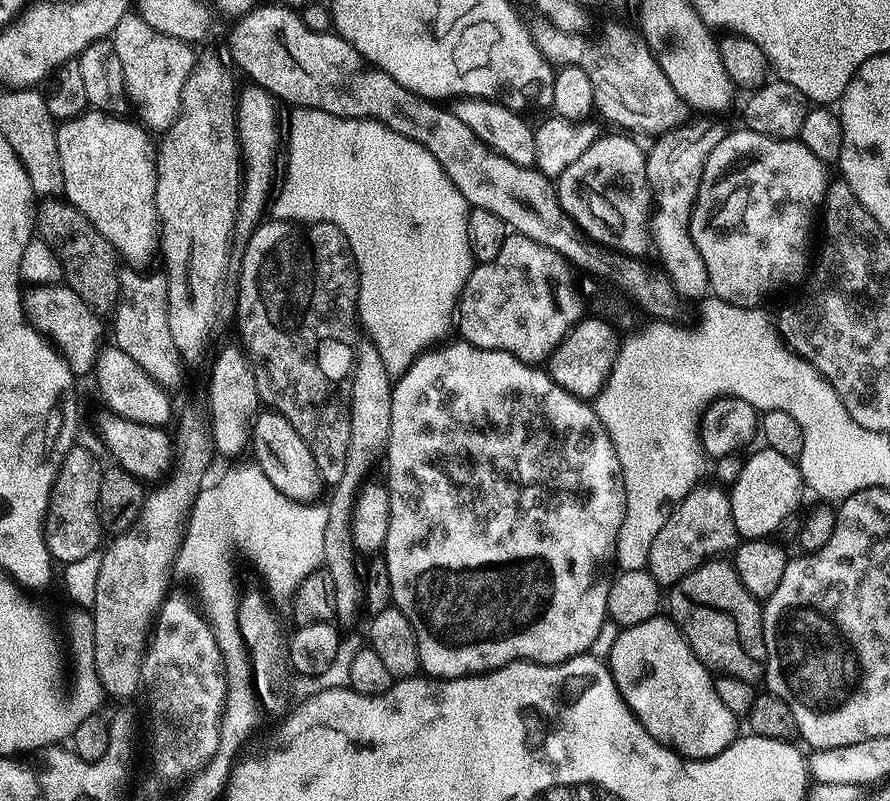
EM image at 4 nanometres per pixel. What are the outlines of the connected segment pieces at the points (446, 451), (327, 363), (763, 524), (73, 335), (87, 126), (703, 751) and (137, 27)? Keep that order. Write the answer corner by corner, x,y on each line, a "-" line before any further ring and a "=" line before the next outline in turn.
462,338
457,339
457,344
448,343
421,352
392,389
390,434
386,443
390,516
382,559
390,574
393,605
414,626
420,667
429,677
457,680
460,676
475,676
504,664
515,664
517,660
564,664
570,658
585,655
594,638
598,638
598,630
609,619
608,595
614,579
616,539
626,514
626,490
614,442
602,426
595,407
555,384
543,367
523,364
509,352
467,344
=
269,219
269,224
261,223
251,229
252,237
244,248
244,257
240,260
240,293
236,296
236,324
240,327
240,334
244,338
242,347
248,353
248,361
252,363
252,373
256,389
260,395
261,405
267,406
271,411
282,414
294,430
310,446
310,454
314,454
318,474
325,485
334,486
342,482
342,474
346,471
346,456
350,454
350,414
352,413
352,370
356,366
356,350
358,335
358,273
356,259
348,248
346,238
333,224
319,222
301,226
296,222
287,220
=
766,446
761,447
761,452
754,453
752,457
749,455
742,466
742,474
738,474
738,478
730,485
737,533
744,540
771,537
786,522
786,518
797,511
800,488
802,492
797,461
782,458
778,450
770,450
=
63,283
58,284
38,284
29,287
24,292
24,313
34,327
47,336
49,341
62,353
64,361
70,366
70,370
78,378
84,378
84,375
91,373
96,366
96,360
99,359
104,340
104,328
100,325
101,317
92,311
92,308
74,290
65,286
=
85,110
81,116
75,116
73,120
63,121
56,129
56,137
58,138
58,162
62,162
62,178
64,179
63,199
69,200
78,210
82,210
82,214
86,214
86,218
90,218
90,222
98,230
98,234
102,234
102,238
106,238
106,242
110,242
116,247
117,253
121,257
128,259
127,263
132,266
144,266
148,259
151,258
152,252
158,248
158,221
156,219
156,161
154,159
153,149
148,149
149,133
143,127
135,128
132,124
127,124
127,119
117,118
106,112
97,112
95,110
=
661,614
646,622
638,622
638,626
621,628
618,638
614,638
614,646
606,657
606,663
628,709
664,748
671,748
679,756
690,760
709,760
737,739
738,718
730,714
730,710
726,710
726,706
718,698
714,690
713,673
696,657
694,650
690,650
679,626
667,615
=
139,14
124,16
112,31
110,43
114,54
118,54
118,62
122,62
124,91
129,101
140,110
144,118
143,127
153,133
156,131
156,134
167,132
178,118
182,92
198,59
197,53
192,53
195,52
193,45
183,44
178,38
170,38
166,34
158,34
158,30
146,26

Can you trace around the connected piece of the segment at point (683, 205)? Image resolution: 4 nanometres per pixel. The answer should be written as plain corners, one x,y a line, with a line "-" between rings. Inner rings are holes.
708,114
697,115
697,120
689,119
676,128
669,129
663,135
657,135
651,148
647,149
648,185
652,187
654,211
650,221
650,238
654,243
654,252
664,262
663,271
672,284
687,301
700,302
709,295
706,262
698,254
688,229
692,217
692,204
702,182
704,163
710,158
710,150
722,142
726,127
720,118

